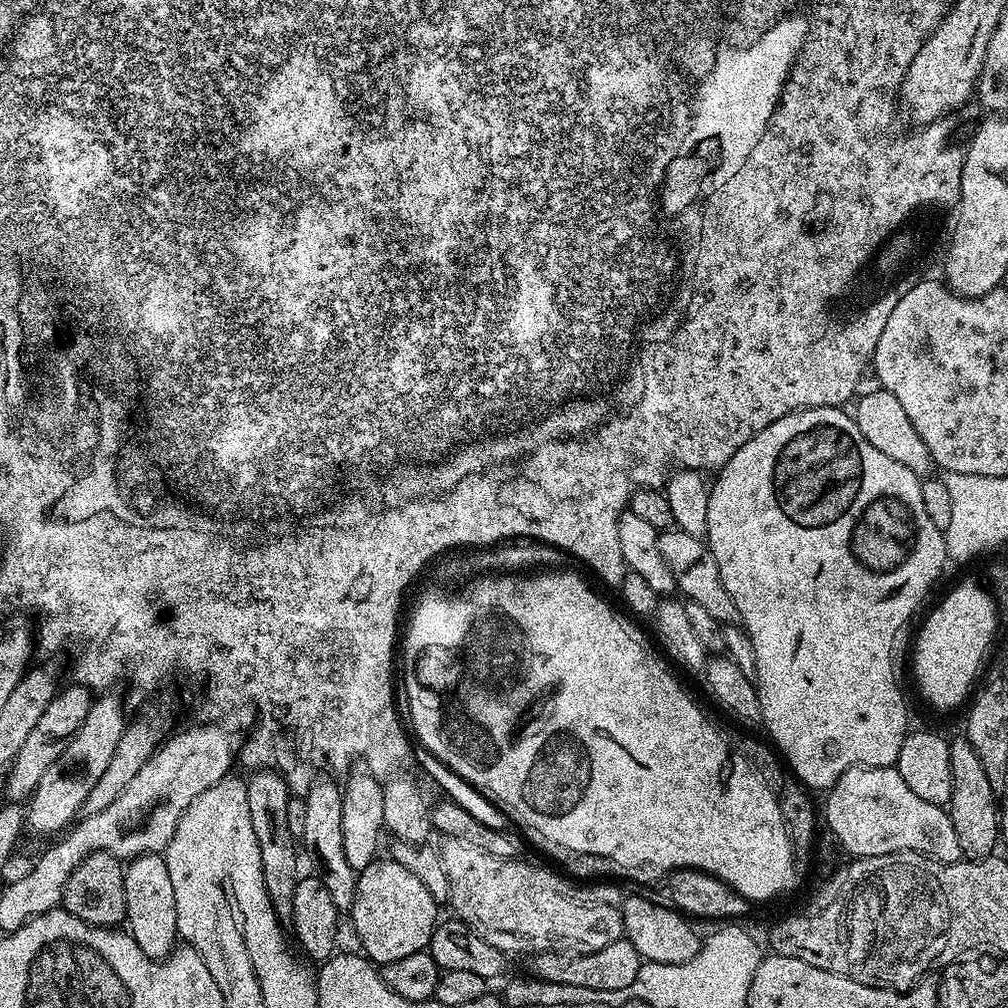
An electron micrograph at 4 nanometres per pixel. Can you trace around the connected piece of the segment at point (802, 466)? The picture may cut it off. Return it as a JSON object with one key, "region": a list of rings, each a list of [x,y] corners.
{"region":[[[843,407],[838,408],[801,408],[798,412],[791,412],[782,418],[778,418],[778,422],[774,422],[770,426],[766,426],[758,433],[757,436],[751,436],[741,448],[735,452],[730,458],[730,462],[726,462],[724,467],[715,473],[714,479],[711,481],[708,489],[709,496],[709,520],[708,533],[706,535],[706,543],[708,549],[714,554],[714,562],[718,564],[718,574],[722,574],[722,586],[726,586],[726,594],[730,594],[730,598],[734,598],[734,606],[739,623],[744,629],[744,633],[750,638],[751,644],[754,646],[754,662],[756,663],[756,693],[760,699],[760,709],[762,710],[762,718],[764,719],[763,727],[768,728],[768,732],[772,735],[771,743],[774,745],[775,751],[782,757],[783,763],[787,765],[793,776],[800,781],[805,789],[813,790],[812,788],[821,788],[827,790],[831,788],[834,782],[838,782],[838,778],[851,768],[890,768],[893,767],[898,758],[898,750],[902,750],[902,742],[905,736],[910,731],[908,725],[908,704],[904,701],[904,692],[900,689],[900,684],[896,681],[896,668],[892,665],[892,639],[896,636],[896,628],[900,628],[916,611],[920,608],[920,603],[928,596],[928,591],[936,584],[936,579],[940,576],[940,571],[943,570],[944,564],[949,563],[948,551],[944,545],[944,533],[941,525],[936,525],[932,521],[932,516],[928,513],[928,504],[924,501],[924,488],[920,485],[921,477],[916,475],[903,465],[890,458],[887,454],[882,454],[877,447],[872,446],[870,442],[862,436],[862,432],[856,425],[855,419],[851,415],[844,413]]]}

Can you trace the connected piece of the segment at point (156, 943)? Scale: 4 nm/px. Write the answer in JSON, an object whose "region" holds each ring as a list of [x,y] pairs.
{"region":[[[148,852],[127,861],[124,868],[124,897],[126,898],[127,931],[138,942],[142,954],[152,960],[165,960],[177,947],[174,886],[170,883],[170,870],[166,870],[163,855]]]}

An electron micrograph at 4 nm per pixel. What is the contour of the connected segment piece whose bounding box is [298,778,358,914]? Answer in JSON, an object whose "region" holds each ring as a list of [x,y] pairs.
{"region":[[[323,778],[313,782],[302,796],[302,823],[298,828],[298,836],[302,841],[303,851],[304,848],[308,851],[308,856],[312,859],[313,866],[316,867],[313,868],[315,875],[319,876],[326,886],[326,891],[330,893],[334,906],[341,914],[348,914],[354,906],[354,890],[358,874],[352,869],[350,862],[346,862],[346,853],[342,850],[343,797],[344,793],[339,783],[331,784]]]}

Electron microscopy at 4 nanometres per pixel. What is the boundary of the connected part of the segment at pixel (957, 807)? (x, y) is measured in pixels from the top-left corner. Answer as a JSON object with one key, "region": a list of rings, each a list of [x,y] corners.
{"region":[[[966,738],[953,739],[950,743],[950,770],[952,771],[952,798],[950,815],[954,822],[954,834],[958,834],[958,846],[965,860],[984,860],[997,851],[996,840],[1000,835],[998,793],[990,786],[982,761],[974,754],[974,746]]]}

